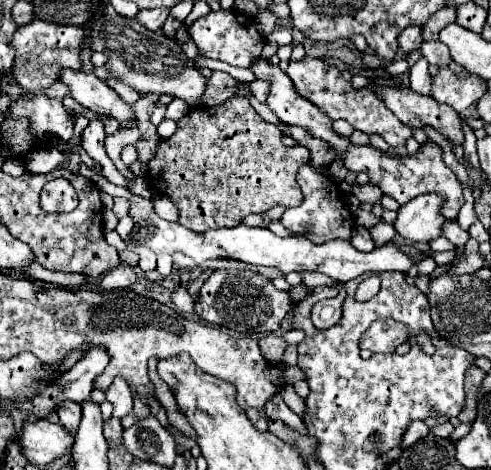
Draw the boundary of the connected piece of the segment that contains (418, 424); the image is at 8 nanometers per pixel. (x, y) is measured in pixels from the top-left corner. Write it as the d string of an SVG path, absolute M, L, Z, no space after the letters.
M413 421L413 423L407 427L405 435L403 435L403 447L409 447L409 445L413 445L415 441L423 439L425 435L429 435L429 431L431 431L431 427L429 427L425 421Z

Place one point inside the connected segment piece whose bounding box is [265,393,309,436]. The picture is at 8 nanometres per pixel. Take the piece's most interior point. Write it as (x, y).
(276, 409)

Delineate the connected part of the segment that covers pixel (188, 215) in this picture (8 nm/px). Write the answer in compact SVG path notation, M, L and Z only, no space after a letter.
M231 97L215 107L195 107L177 121L177 131L169 139L161 139L155 157L147 163L147 177L153 189L167 195L179 209L179 223L193 231L231 229L241 225L249 213L265 213L275 205L297 207L303 193L295 181L295 173L309 161L309 149L303 145L283 145L283 133L261 119L245 97Z

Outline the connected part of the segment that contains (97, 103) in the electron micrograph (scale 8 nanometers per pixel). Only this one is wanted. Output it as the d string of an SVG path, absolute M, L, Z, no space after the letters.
M63 69L59 73L59 83L69 87L69 93L77 103L93 109L95 113L111 115L121 125L125 125L129 119L135 119L133 109L125 105L119 99L119 95L111 87L107 87L105 81L97 79L93 73L85 73L81 69L79 71Z

